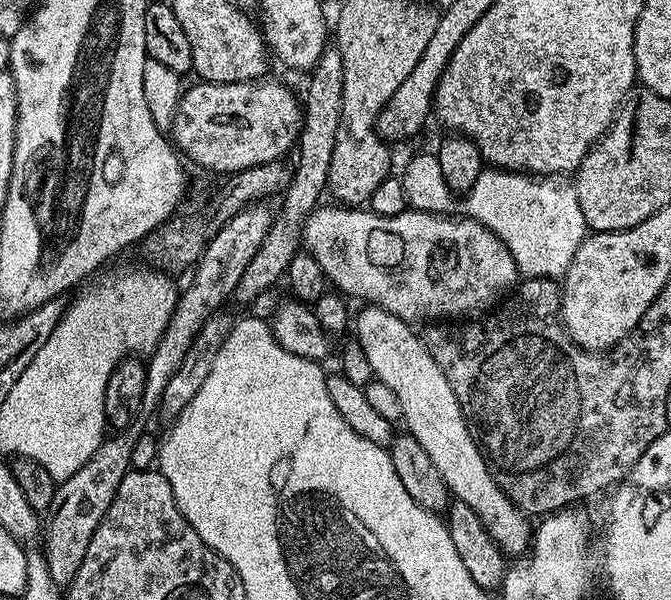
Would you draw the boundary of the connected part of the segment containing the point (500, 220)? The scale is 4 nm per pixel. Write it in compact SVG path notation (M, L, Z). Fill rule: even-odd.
M489 167L481 172L478 182L474 182L470 193L471 219L490 229L506 246L506 250L510 250L521 277L563 277L570 262L574 262L574 254L578 254L578 246L585 238L586 225L582 218L582 206L578 206L576 189L571 183L563 184L562 181L560 178L541 178L535 174Z

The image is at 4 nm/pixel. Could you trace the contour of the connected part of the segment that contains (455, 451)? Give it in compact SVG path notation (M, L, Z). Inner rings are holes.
M375 306L361 308L364 309L357 316L355 313L354 316L355 339L360 341L362 350L366 352L366 356L370 360L375 379L386 382L386 386L390 386L390 390L394 390L394 394L398 397L398 403L402 405L403 423L408 423L407 431L414 438L418 438L418 442L425 448L426 454L430 454L434 466L438 466L438 474L442 474L442 478L446 482L449 493L456 500L466 502L466 506L470 506L474 510L474 514L478 514L478 518L482 518L482 526L486 526L490 538L494 538L500 551L509 557L516 556L512 558L523 557L530 547L533 534L530 524L528 528L529 517L521 512L516 507L516 503L498 486L496 476L494 472L491 472L493 469L490 467L489 461L481 452L476 439L473 438L467 422L464 421L462 406L458 402L446 374L442 374L438 362L434 362L434 358L428 352L428 347L424 345L418 332L412 329L415 327L409 321L399 320L394 314Z

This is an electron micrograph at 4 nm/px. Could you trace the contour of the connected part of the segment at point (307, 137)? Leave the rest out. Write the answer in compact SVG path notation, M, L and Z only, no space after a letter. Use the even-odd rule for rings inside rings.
M334 46L325 47L324 52L320 55L319 61L315 64L314 68L309 73L310 82L308 84L308 90L306 92L306 98L304 97L304 105L302 108L302 127L298 137L298 166L293 169L292 182L283 193L282 206L278 208L278 213L273 217L272 228L269 230L258 249L255 256L246 266L246 270L241 276L241 280L236 284L236 288L232 295L233 301L237 301L240 304L248 304L258 299L266 290L270 289L279 279L283 279L283 276L287 273L290 260L294 258L294 254L301 249L302 246L302 234L303 226L306 218L316 207L319 207L321 203L320 196L325 193L327 174L330 166L330 160L332 152L334 150L334 142L336 136L336 130L338 130L339 114L341 110L341 98L342 98L342 82L343 82L343 70L342 70L342 58L338 52L338 49Z

